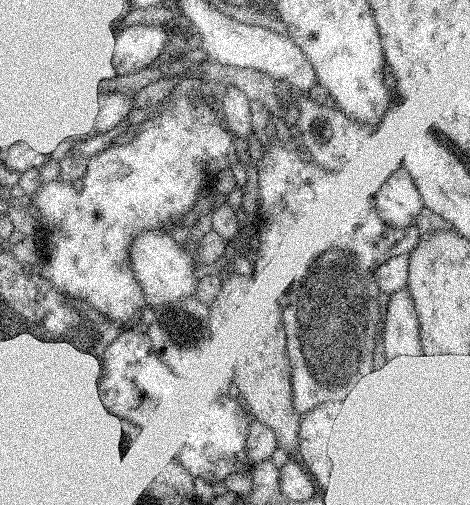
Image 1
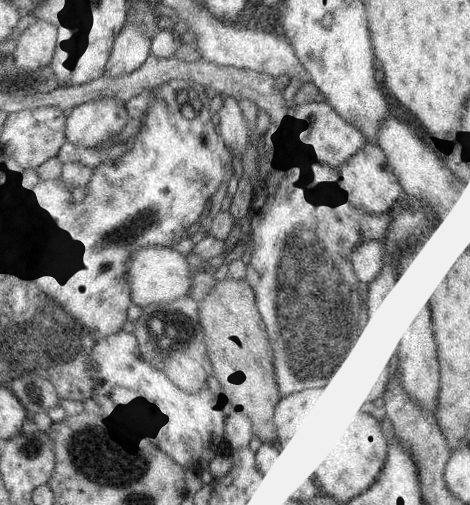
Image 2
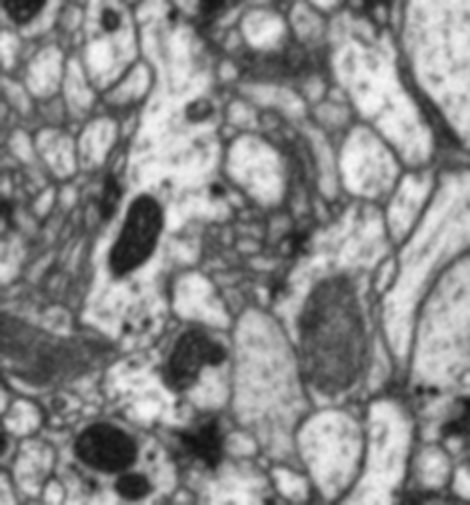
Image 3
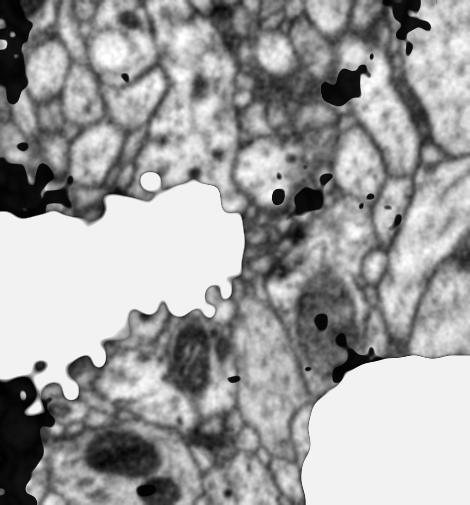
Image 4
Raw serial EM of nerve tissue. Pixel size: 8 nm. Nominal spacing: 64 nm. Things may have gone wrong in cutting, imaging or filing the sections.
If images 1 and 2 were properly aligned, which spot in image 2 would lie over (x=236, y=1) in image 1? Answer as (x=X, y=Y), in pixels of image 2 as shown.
(x=222, y=4)

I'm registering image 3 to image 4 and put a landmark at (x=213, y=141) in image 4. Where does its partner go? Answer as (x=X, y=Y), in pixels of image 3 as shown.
(x=195, y=130)

